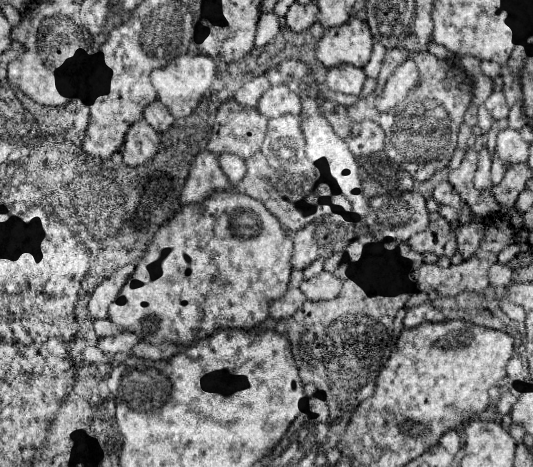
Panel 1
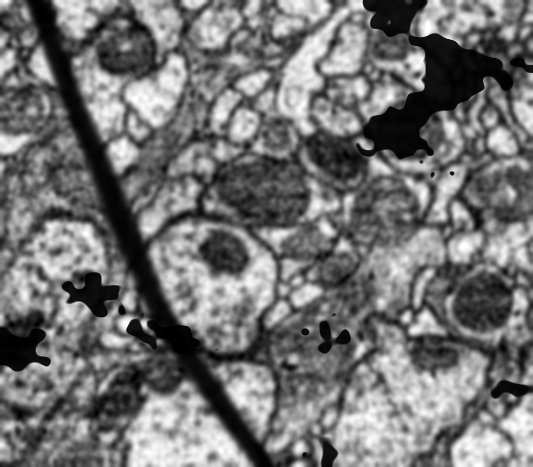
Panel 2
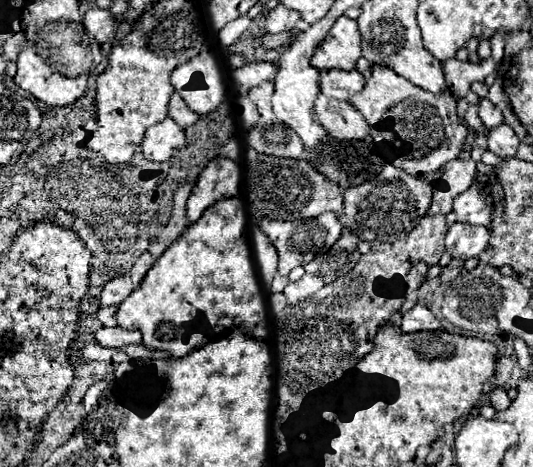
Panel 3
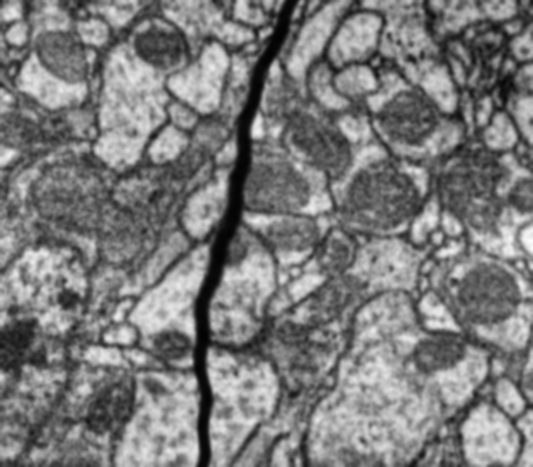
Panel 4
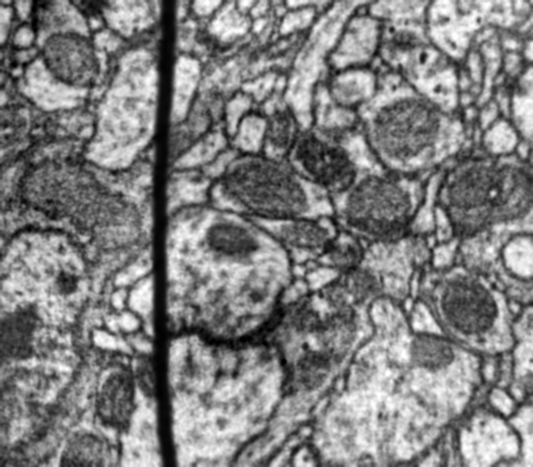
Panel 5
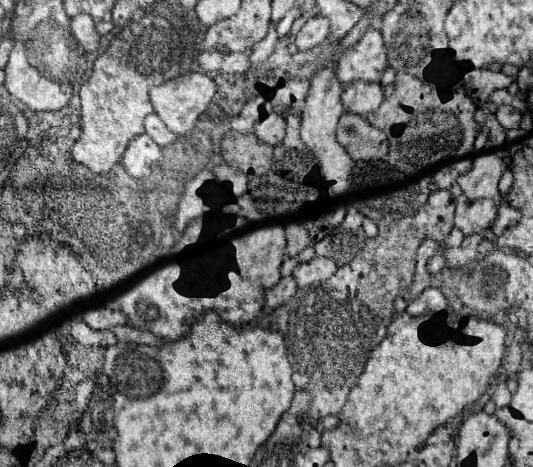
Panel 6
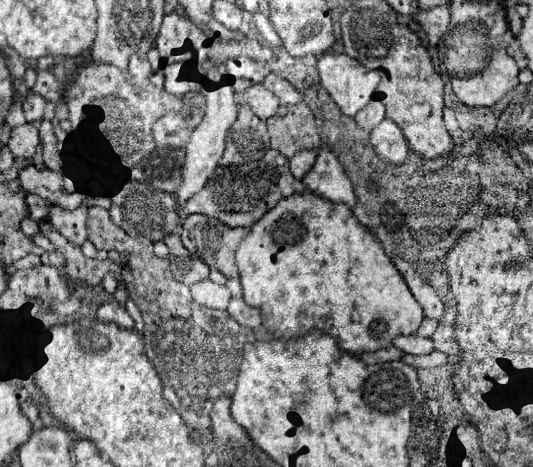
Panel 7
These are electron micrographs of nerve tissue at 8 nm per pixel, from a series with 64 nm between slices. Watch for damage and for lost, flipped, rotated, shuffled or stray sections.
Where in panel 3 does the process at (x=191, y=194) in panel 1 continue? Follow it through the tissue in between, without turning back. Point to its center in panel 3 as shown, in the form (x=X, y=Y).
(x=221, y=180)

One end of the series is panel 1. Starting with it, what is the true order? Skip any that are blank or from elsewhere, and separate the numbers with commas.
1, 7, 6, 3, 2, 5, 4

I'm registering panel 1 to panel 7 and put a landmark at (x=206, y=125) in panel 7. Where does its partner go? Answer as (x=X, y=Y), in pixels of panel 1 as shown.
(x=328, y=127)

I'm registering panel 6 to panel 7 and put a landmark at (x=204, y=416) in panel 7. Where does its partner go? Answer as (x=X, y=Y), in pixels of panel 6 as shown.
(x=323, y=398)

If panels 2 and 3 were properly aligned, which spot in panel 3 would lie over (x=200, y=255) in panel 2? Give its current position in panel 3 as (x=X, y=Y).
(x=239, y=242)

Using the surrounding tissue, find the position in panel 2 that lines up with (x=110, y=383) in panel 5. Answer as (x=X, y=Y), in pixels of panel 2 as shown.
(x=113, y=382)

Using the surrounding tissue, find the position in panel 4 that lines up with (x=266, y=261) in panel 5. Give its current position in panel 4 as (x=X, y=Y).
(x=253, y=268)

